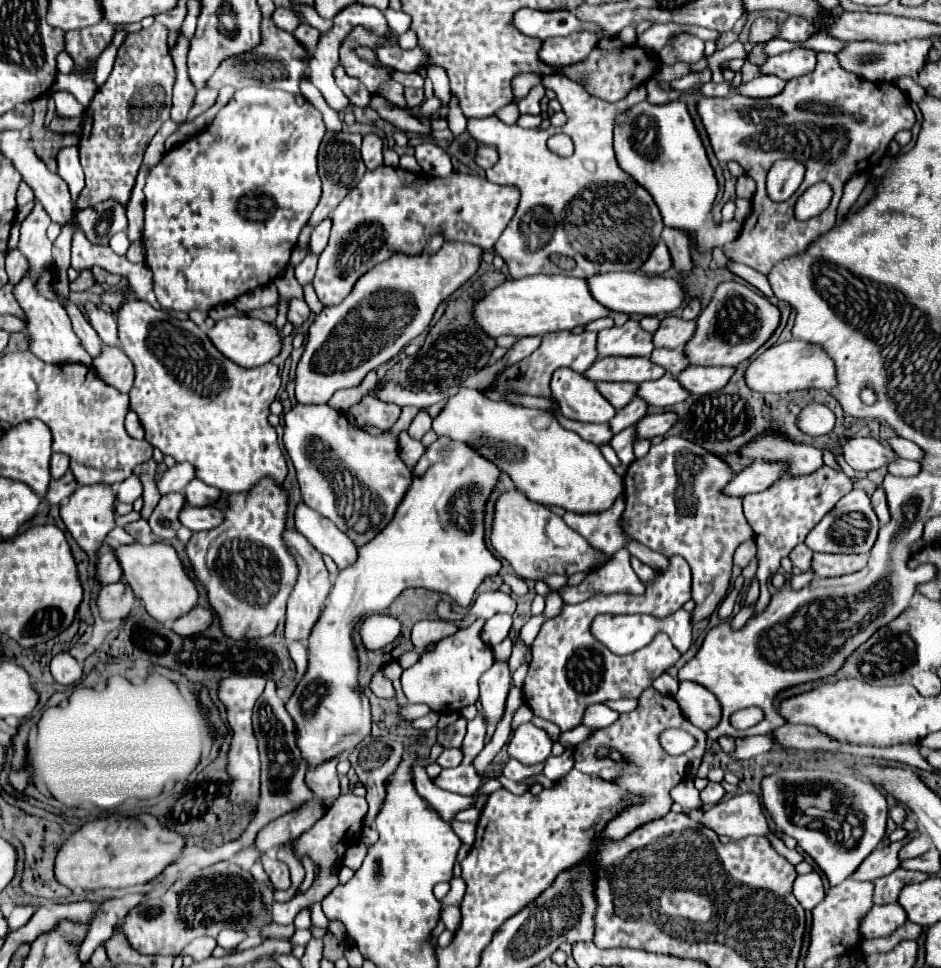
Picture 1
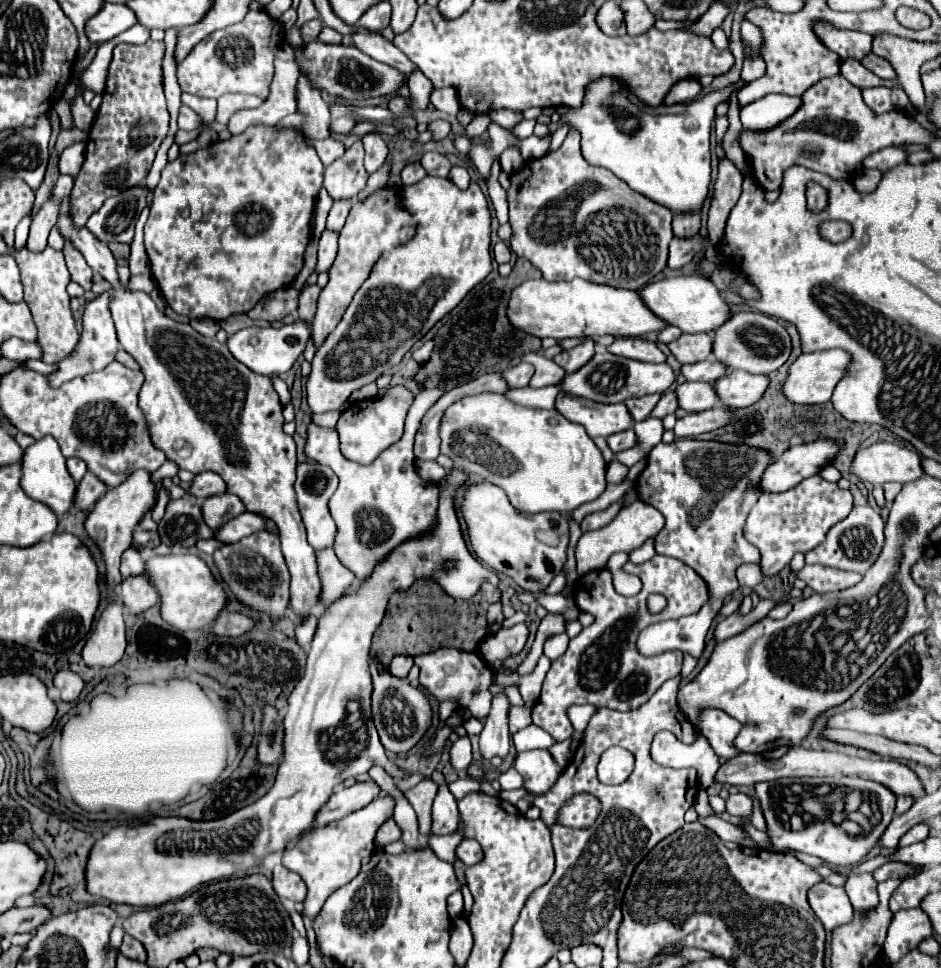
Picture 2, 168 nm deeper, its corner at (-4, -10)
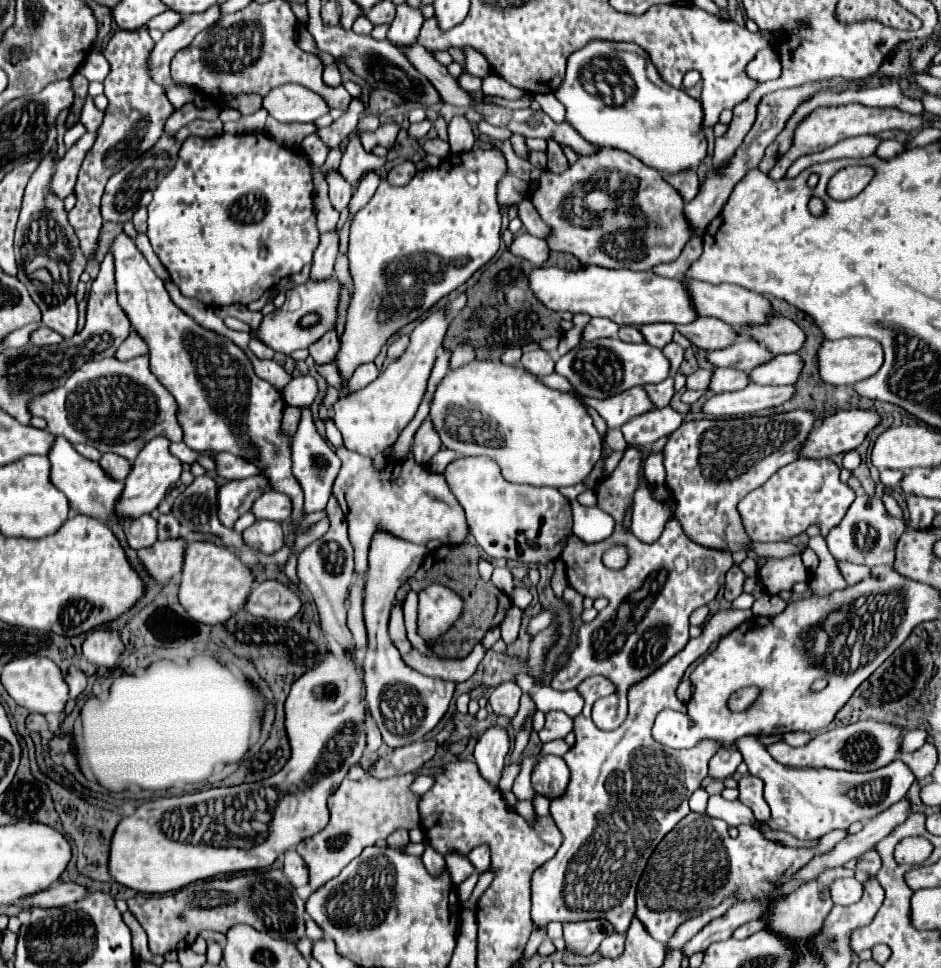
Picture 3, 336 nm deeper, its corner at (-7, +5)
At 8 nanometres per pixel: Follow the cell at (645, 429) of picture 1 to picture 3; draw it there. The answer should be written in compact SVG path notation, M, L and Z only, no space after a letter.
M750 383L746 389L732 391L732 393L720 393L712 395L704 403L704 413L718 415L718 417L734 417L734 415L750 415L760 409L778 407L784 401L790 401L796 395L794 385L780 385L780 387L768 387L768 385L756 385Z

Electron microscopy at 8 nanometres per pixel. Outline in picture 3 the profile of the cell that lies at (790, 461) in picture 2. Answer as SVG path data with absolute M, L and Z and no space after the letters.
M850 409L826 417L802 445L802 457L818 459L852 451L880 423L880 419L882 417L876 411L866 409Z

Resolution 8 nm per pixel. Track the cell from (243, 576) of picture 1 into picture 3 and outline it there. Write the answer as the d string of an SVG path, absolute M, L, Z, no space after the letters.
M256 521L244 533L244 541L262 553L274 553L284 545L284 531L282 525L276 521Z

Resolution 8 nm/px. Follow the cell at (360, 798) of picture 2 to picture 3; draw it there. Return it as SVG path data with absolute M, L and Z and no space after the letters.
M426 739L426 741L416 741L412 745L394 749L394 755L388 759L382 757L368 769L368 773L376 779L386 779L394 775L404 775L420 769L426 761L430 761L436 755L438 741L436 739Z

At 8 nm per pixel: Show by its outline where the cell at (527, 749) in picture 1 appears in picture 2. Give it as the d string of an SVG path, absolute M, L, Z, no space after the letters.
M545 748L517 752L515 770L523 776L527 792L541 794L547 792L555 780L561 776L559 764L553 760L551 752Z

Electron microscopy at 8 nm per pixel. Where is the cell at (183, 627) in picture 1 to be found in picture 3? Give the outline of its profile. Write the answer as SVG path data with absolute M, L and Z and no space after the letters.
M264 581L254 587L246 601L246 611L276 621L292 619L302 607L300 597L280 581Z

